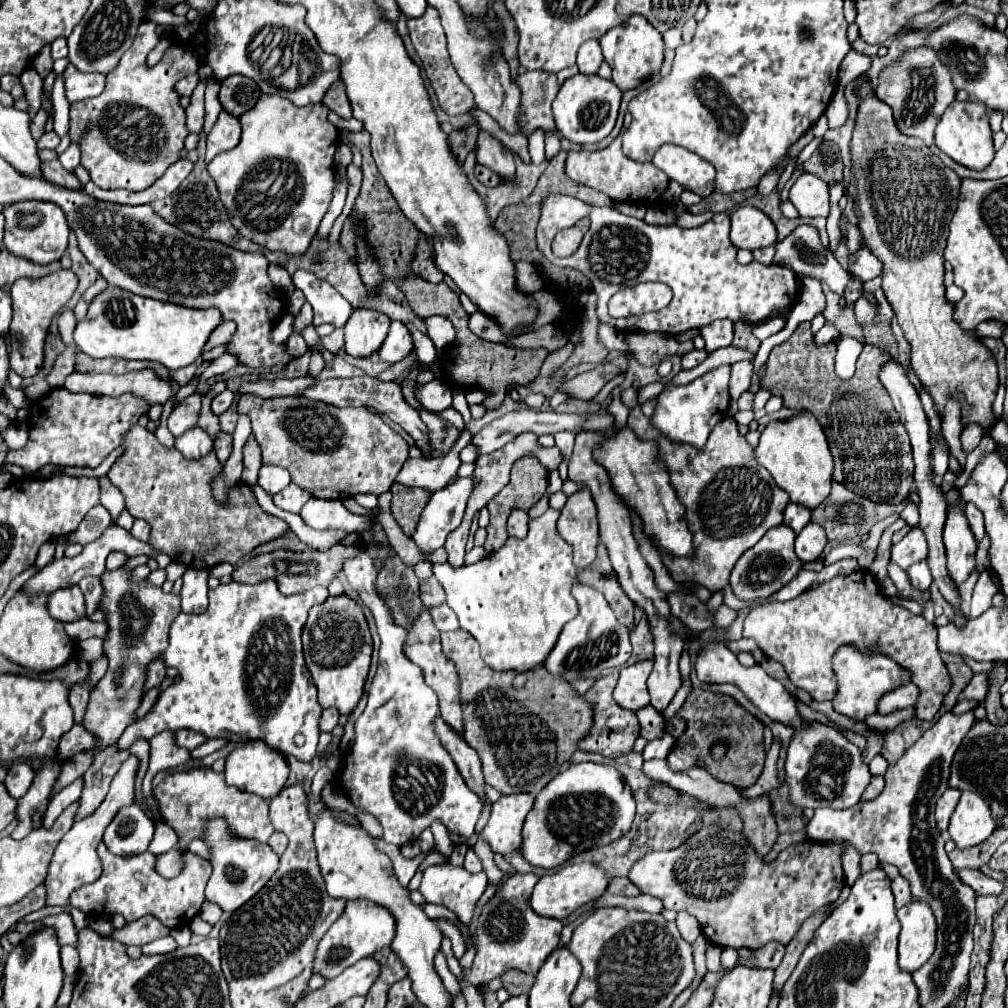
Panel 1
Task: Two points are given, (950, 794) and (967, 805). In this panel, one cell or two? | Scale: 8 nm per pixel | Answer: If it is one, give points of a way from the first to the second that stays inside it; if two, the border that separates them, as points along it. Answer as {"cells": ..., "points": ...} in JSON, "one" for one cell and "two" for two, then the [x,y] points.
{"cells":"two","points":[[946,834],[949,828],[950,818],[952,817],[952,814],[954,813],[956,806],[958,805],[958,800],[961,796],[961,791]]}

